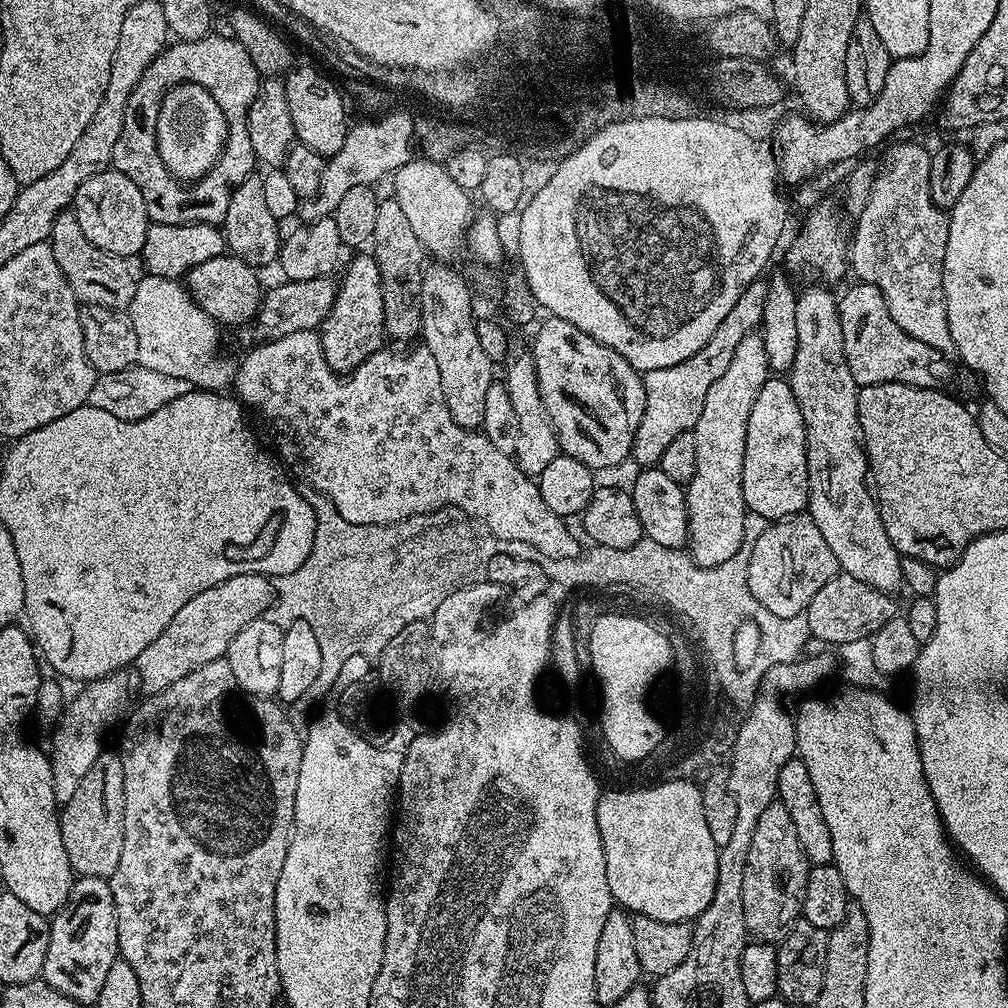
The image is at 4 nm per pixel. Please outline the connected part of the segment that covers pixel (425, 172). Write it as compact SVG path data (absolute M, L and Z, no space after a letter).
M413 158L407 160L399 170L394 173L396 180L396 192L394 198L402 210L406 213L406 218L410 221L410 226L414 229L414 234L424 243L425 249L429 253L434 252L438 258L452 258L459 250L460 244L465 243L469 228L472 227L474 211L472 212L472 199L469 193L465 192L454 178L450 178L447 167L443 163L436 163L427 158Z

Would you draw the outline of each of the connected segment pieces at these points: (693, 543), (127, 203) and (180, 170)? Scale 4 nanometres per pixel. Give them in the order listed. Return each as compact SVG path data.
M755 331L738 342L738 350L734 350L730 367L722 378L714 382L714 386L710 386L706 402L702 405L702 414L698 414L698 422L692 429L694 443L698 446L698 470L694 470L694 478L686 486L688 534L690 555L705 570L716 570L720 564L730 562L744 541L743 518L746 509L742 494L742 462L746 458L746 426L750 422L750 410L754 410L754 398L758 398L758 390L762 390L769 378L764 343L759 331Z
M109 170L94 174L94 178L86 178L86 182L78 186L74 211L78 226L82 226L82 234L86 234L86 238L90 238L94 246L115 256L140 256L150 221L146 202L142 202L142 190L138 190L138 186L134 186L134 182L126 178L126 174Z
M181 82L165 95L160 106L156 141L170 175L181 182L195 182L220 161L228 143L228 119L208 88L195 82Z

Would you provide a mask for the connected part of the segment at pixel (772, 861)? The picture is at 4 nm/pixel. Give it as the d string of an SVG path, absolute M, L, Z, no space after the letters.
M779 802L766 806L758 826L754 826L750 854L746 854L746 866L740 876L744 927L749 937L760 942L780 942L791 931L802 916L809 867L786 806Z

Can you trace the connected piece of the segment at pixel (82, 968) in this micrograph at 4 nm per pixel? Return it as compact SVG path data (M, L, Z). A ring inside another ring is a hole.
M93 876L79 877L72 885L68 901L51 917L50 925L42 979L83 1006L95 1005L98 994L102 994L106 973L120 956L111 883Z

